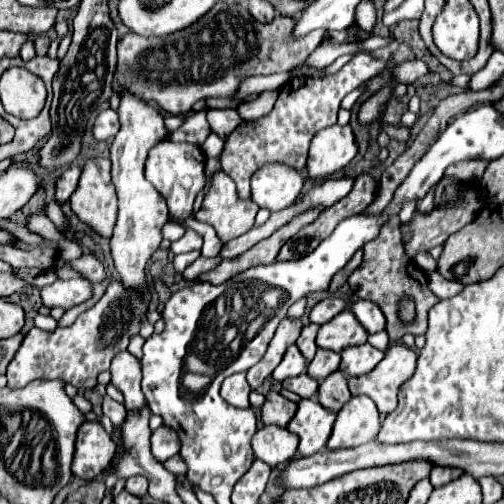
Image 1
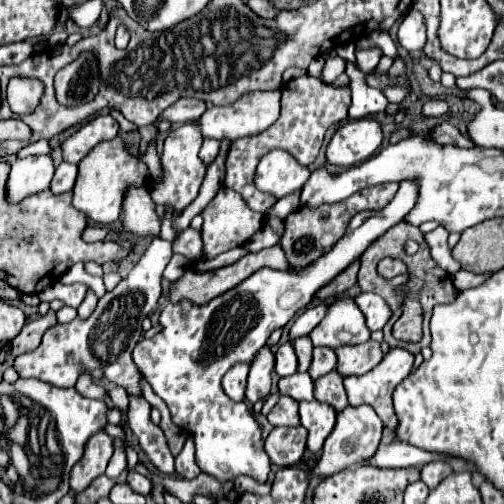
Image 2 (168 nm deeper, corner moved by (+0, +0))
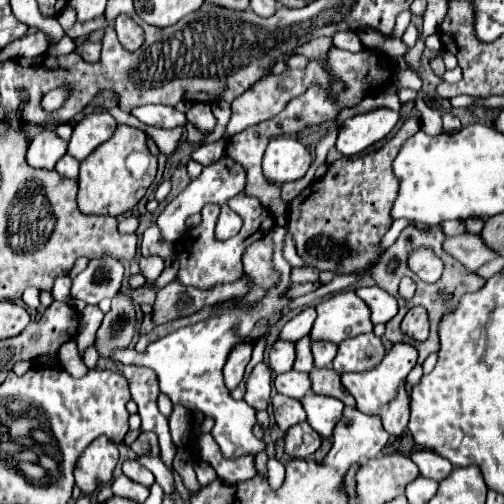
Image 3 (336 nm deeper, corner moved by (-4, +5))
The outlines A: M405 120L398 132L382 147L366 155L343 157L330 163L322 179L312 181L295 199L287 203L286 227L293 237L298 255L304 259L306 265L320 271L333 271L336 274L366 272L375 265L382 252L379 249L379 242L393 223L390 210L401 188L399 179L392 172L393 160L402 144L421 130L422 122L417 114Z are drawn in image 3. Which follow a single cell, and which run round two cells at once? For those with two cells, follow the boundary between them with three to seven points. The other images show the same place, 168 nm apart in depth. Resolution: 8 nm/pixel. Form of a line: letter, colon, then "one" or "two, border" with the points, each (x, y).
A: one

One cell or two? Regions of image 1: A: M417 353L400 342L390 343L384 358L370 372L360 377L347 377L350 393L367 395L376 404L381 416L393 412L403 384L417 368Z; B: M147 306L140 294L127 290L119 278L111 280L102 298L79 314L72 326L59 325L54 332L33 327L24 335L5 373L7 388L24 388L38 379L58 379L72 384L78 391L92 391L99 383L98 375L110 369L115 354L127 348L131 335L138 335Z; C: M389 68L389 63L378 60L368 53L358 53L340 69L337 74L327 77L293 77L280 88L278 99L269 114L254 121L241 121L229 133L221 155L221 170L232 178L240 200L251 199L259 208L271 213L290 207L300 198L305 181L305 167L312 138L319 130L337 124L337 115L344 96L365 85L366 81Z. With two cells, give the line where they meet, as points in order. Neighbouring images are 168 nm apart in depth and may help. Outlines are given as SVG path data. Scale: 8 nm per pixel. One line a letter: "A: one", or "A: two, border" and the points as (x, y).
A: one
B: one
C: two, border (304, 173), (287, 164), (278, 162), (266, 163), (250, 177), (250, 198)

